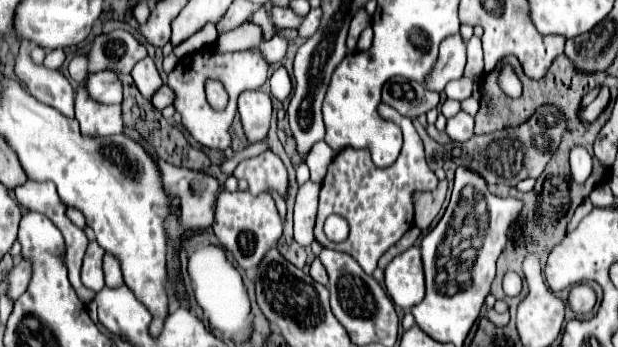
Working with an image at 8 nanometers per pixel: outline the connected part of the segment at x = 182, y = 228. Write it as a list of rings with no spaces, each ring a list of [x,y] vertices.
[[[124,127],[124,135],[128,135],[130,139],[134,139],[136,143],[140,143],[150,155],[152,159],[156,161],[158,169],[160,169],[160,175],[162,175],[162,187],[166,191],[166,195],[170,199],[178,199],[180,205],[178,205],[178,211],[170,213],[164,221],[164,227],[166,227],[166,237],[170,241],[180,241],[186,233],[196,233],[196,231],[204,231],[208,229],[212,223],[214,223],[214,203],[216,203],[216,197],[220,193],[220,183],[216,181],[216,177],[208,175],[208,173],[202,173],[202,171],[190,171],[190,169],[184,169],[184,167],[174,167],[166,161],[162,161],[154,147],[136,131],[136,129],[130,129],[130,127]]]

